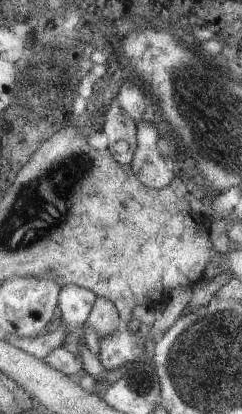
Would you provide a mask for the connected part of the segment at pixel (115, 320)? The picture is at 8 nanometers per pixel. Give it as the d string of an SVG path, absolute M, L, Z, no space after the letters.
M105 296L96 297L95 302L87 320L84 322L84 328L91 328L98 334L98 338L105 338L109 334L115 334L120 330L122 320L117 310L117 306L105 298Z

